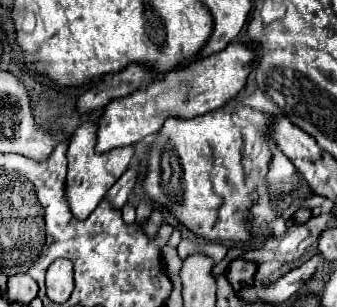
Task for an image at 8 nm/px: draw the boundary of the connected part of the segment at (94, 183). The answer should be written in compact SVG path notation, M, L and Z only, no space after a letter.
M87 122L83 126L79 126L69 142L69 152L67 152L67 158L69 158L69 172L67 172L67 204L73 212L75 218L79 220L85 220L95 208L97 204L107 198L111 202L111 206L115 206L115 210L121 210L127 202L127 196L131 192L131 188L135 186L135 180L137 180L137 174L139 170L137 168L129 168L129 162L133 158L133 148L131 146L125 146L125 148L115 148L115 150L109 150L109 152L103 152L103 154L97 154L95 152L95 130L97 126L93 122Z

